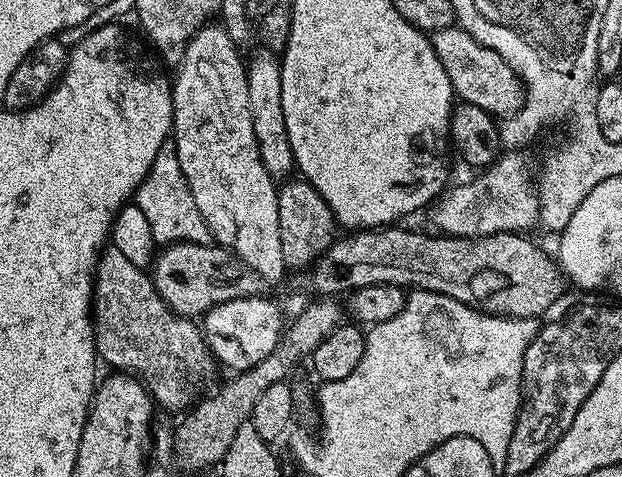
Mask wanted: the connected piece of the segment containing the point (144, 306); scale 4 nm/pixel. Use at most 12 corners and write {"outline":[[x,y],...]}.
{"outline":[[113,245],[92,314],[101,362],[181,412],[216,367],[203,328]]}

